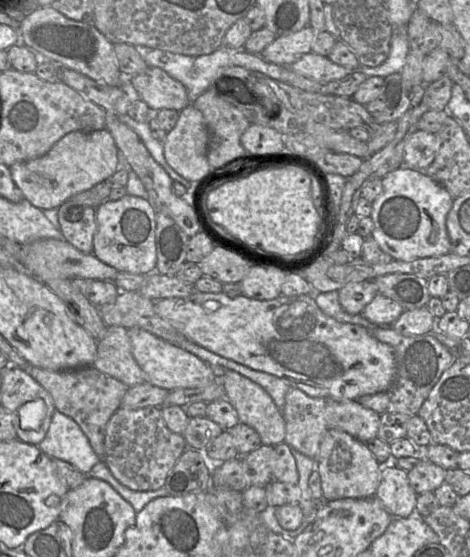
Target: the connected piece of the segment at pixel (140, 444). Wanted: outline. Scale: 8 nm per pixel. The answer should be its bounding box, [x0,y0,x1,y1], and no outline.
[103,407,187,491]

